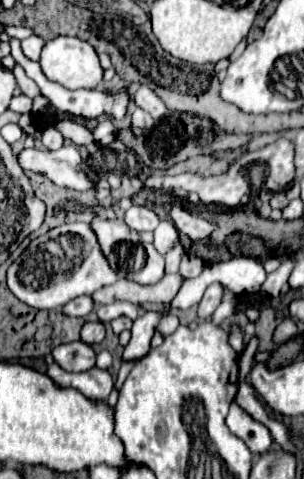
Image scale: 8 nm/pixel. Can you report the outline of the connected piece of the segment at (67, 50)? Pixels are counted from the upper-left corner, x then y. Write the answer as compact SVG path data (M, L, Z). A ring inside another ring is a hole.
M56 37L48 41L42 49L40 67L50 81L66 89L94 89L104 77L94 47L78 37Z

